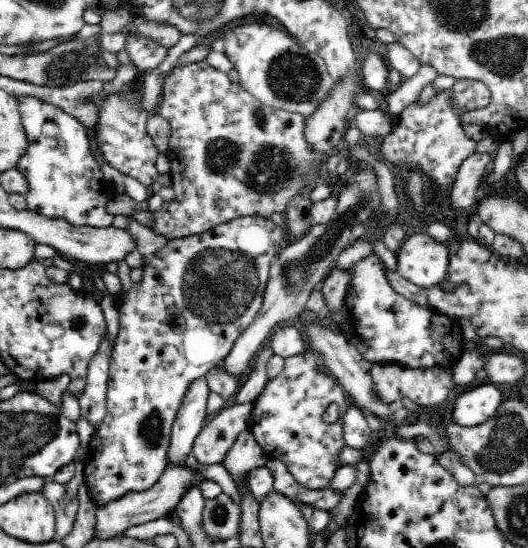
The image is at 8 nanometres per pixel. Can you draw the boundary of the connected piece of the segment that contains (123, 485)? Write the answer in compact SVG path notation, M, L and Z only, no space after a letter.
M246 215L246 217L238 217L229 222L220 223L214 229L198 235L170 240L154 254L148 263L145 263L144 275L140 283L133 283L132 288L126 293L120 291L120 293L113 295L120 307L120 331L114 349L110 353L109 382L106 391L108 415L106 415L102 425L95 431L94 437L89 443L84 462L84 485L87 486L89 497L92 498L97 507L104 507L104 505L108 505L108 503L116 501L116 499L120 499L130 492L142 492L150 489L160 479L160 475L166 471L168 463L170 463L170 460L168 460L168 447L170 447L173 423L176 421L178 409L180 409L180 405L186 397L188 386L195 379L204 377L208 370L221 363L231 353L234 343L243 335L243 332L258 315L269 281L271 264L282 249L282 241L284 241L282 231L283 228L278 227L268 217Z

